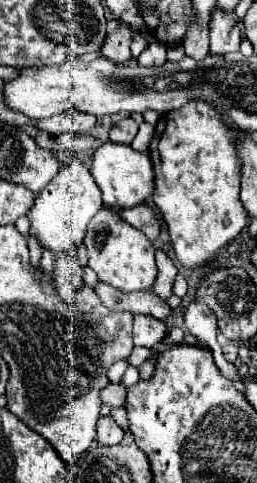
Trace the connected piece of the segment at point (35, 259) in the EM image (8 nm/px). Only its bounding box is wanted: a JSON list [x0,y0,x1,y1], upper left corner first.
[28,237,42,271]

